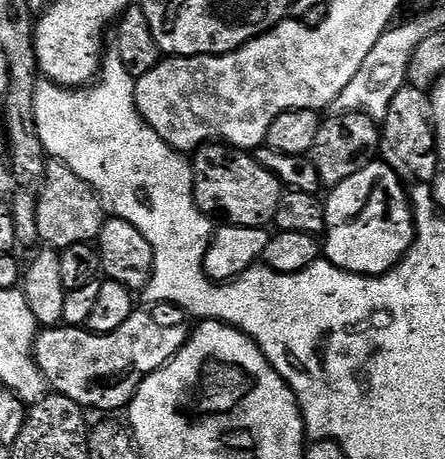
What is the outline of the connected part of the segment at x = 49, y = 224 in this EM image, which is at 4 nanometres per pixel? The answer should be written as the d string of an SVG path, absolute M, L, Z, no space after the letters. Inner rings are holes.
M50 161L37 210L40 242L49 249L64 249L80 243L93 243L106 218L107 212L96 193L66 163Z

